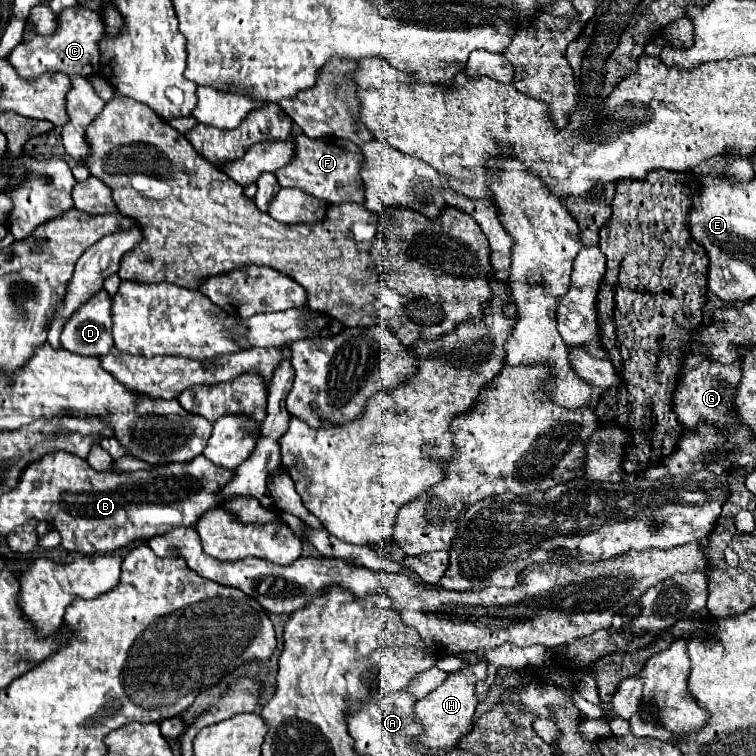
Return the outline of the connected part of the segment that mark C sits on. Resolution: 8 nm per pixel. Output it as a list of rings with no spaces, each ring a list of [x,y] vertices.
[[[65,8],[59,14],[59,26],[53,36],[33,36],[21,42],[11,54],[9,62],[23,78],[37,78],[45,72],[81,74],[93,76],[99,72],[99,36],[103,36],[105,26],[99,12],[89,8]]]

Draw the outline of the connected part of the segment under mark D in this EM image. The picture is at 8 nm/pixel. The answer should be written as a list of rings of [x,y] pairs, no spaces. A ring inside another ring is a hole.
[[[101,290],[83,304],[61,334],[61,346],[81,356],[103,356],[113,348],[111,296]]]

